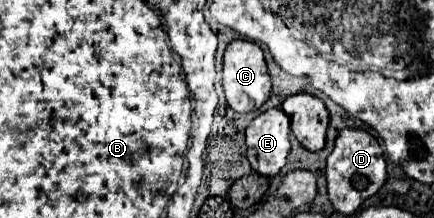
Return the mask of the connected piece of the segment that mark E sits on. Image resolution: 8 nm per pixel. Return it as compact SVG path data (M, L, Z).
M267 109L247 127L247 159L253 171L273 177L287 163L291 149L289 119L281 109Z

